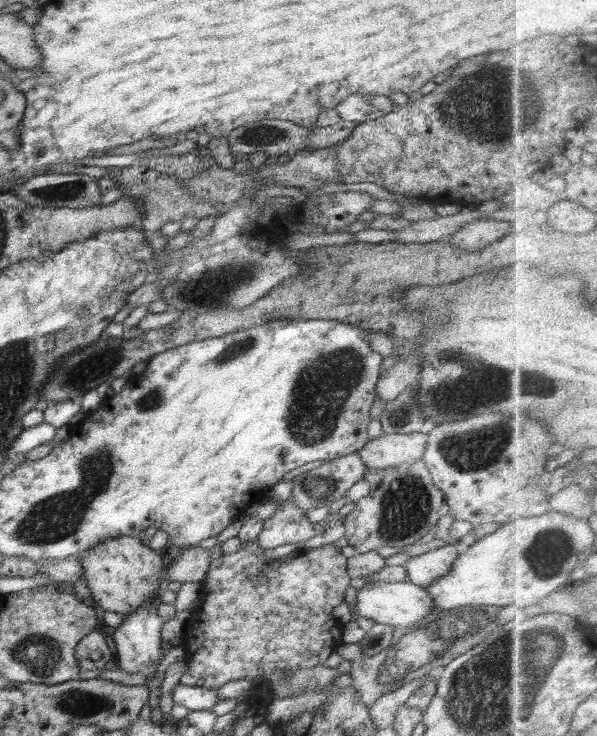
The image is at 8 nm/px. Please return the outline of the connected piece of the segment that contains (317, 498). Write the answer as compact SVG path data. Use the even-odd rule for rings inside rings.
M358 453L325 461L317 468L294 477L291 498L304 510L324 506L324 502L342 498L351 484L364 478L367 469Z

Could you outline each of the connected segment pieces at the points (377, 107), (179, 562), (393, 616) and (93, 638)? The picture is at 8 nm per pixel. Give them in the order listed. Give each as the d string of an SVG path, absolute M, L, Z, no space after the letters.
M352 94L342 100L336 108L338 116L345 121L362 122L369 121L393 110L393 104L386 96L365 96L364 94Z
M200 546L183 548L174 552L173 562L169 566L169 582L204 582L211 564L211 552Z
M376 582L366 584L358 589L353 611L353 619L366 618L374 623L394 627L408 627L414 630L424 624L426 615L434 612L432 596L425 588L410 582Z
M94 631L76 645L76 658L82 670L98 670L114 664L115 657L106 642L105 633Z

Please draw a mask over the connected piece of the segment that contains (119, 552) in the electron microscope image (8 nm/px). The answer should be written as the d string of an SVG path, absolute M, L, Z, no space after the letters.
M120 536L84 550L79 562L83 579L92 591L91 597L98 604L98 610L126 616L145 604L154 604L155 600L159 600L159 578L163 574L164 557L164 553L157 553L136 537Z

